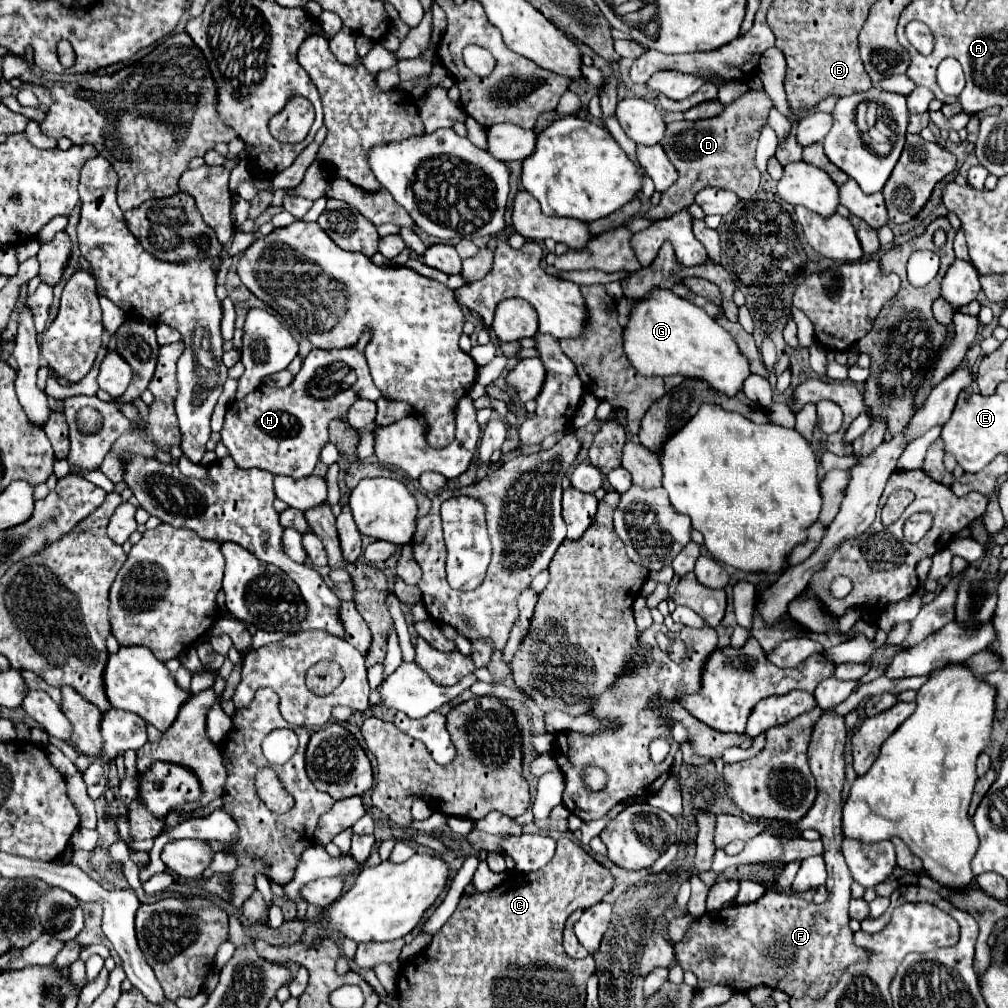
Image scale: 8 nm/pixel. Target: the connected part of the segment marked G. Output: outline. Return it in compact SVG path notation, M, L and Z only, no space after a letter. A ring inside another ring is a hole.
M655 287L647 297L633 301L629 325L623 331L623 347L639 375L683 375L703 379L707 387L735 397L749 377L749 361L733 337L701 307L677 297L669 289Z

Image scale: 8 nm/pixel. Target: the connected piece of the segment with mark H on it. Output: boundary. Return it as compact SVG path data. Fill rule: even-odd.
M363 345L337 351L313 349L289 387L273 389L261 385L245 395L239 401L239 407L229 407L221 439L235 465L241 469L257 467L273 475L303 479L313 473L319 453L329 441L329 421L337 417L345 419L349 407L357 399L377 401L379 397L381 391L371 381L369 367L363 357ZM347 375L349 379L345 379Z

